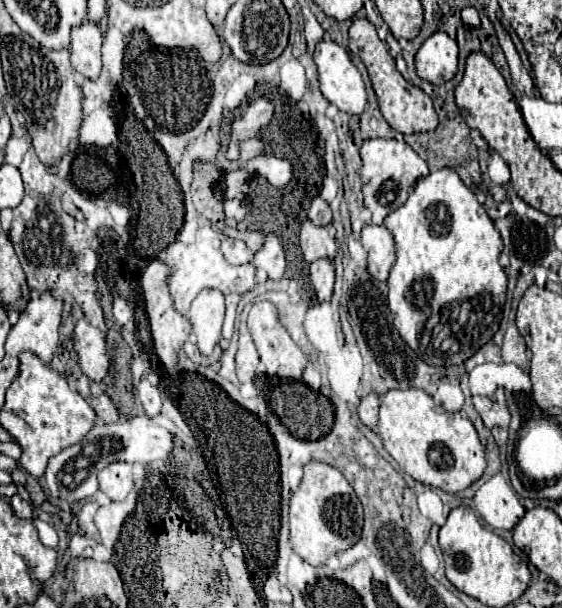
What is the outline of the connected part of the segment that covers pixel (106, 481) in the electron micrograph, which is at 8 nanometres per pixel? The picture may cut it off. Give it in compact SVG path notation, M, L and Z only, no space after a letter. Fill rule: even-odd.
M111 463L99 473L101 491L113 501L125 501L133 491L133 475L129 463Z

